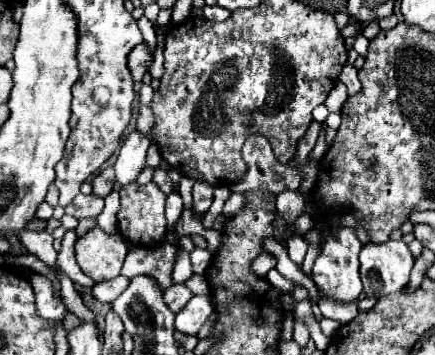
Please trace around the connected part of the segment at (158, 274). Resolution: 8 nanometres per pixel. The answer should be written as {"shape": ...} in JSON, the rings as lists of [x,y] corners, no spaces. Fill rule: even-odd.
{"shape":[[[161,244],[155,250],[137,246],[127,254],[125,264],[121,268],[121,276],[133,278],[139,274],[151,274],[161,286],[169,286],[171,270],[177,262],[177,254],[179,250],[171,244]]]}

